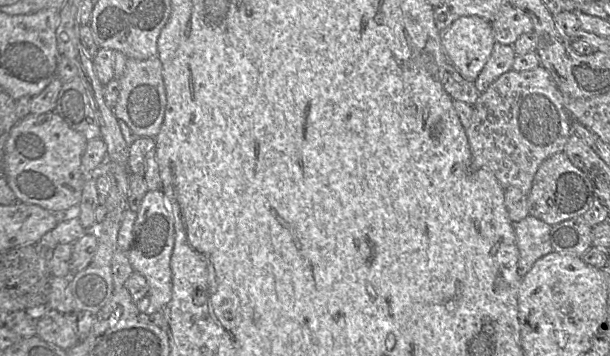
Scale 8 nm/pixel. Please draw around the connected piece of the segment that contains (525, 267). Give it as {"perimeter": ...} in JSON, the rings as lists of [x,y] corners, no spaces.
{"perimeter":[[[534,216],[513,222],[519,250],[518,272],[523,277],[541,257],[553,252],[551,226]]]}

